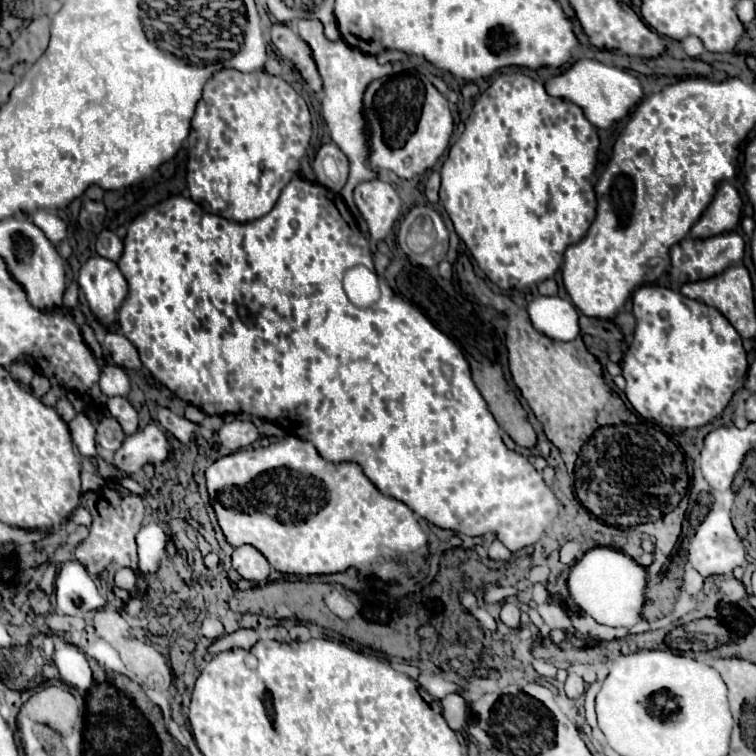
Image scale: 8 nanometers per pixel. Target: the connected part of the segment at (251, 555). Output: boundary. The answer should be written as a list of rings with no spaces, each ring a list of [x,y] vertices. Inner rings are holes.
[[[252,545],[236,547],[232,553],[232,567],[248,581],[264,583],[270,573],[268,559]]]

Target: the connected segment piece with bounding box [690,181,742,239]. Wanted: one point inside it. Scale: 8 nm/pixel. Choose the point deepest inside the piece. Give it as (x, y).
(723, 214)

